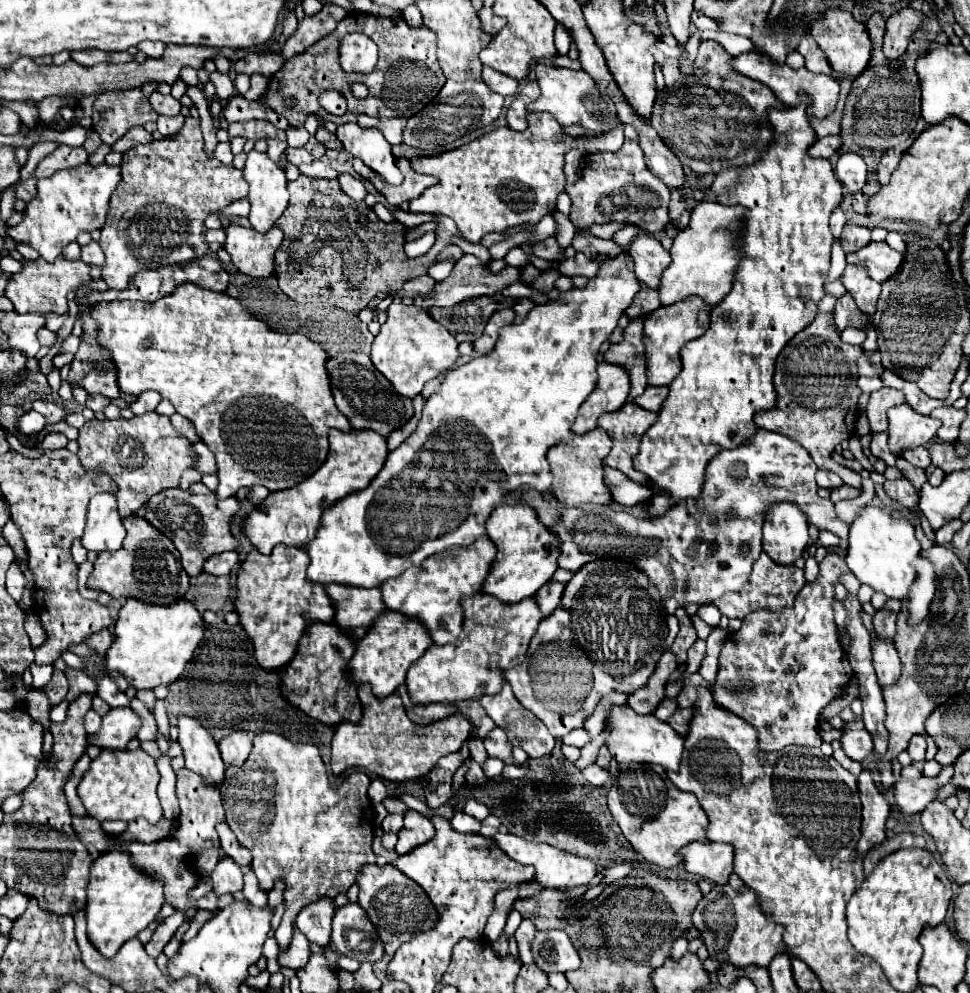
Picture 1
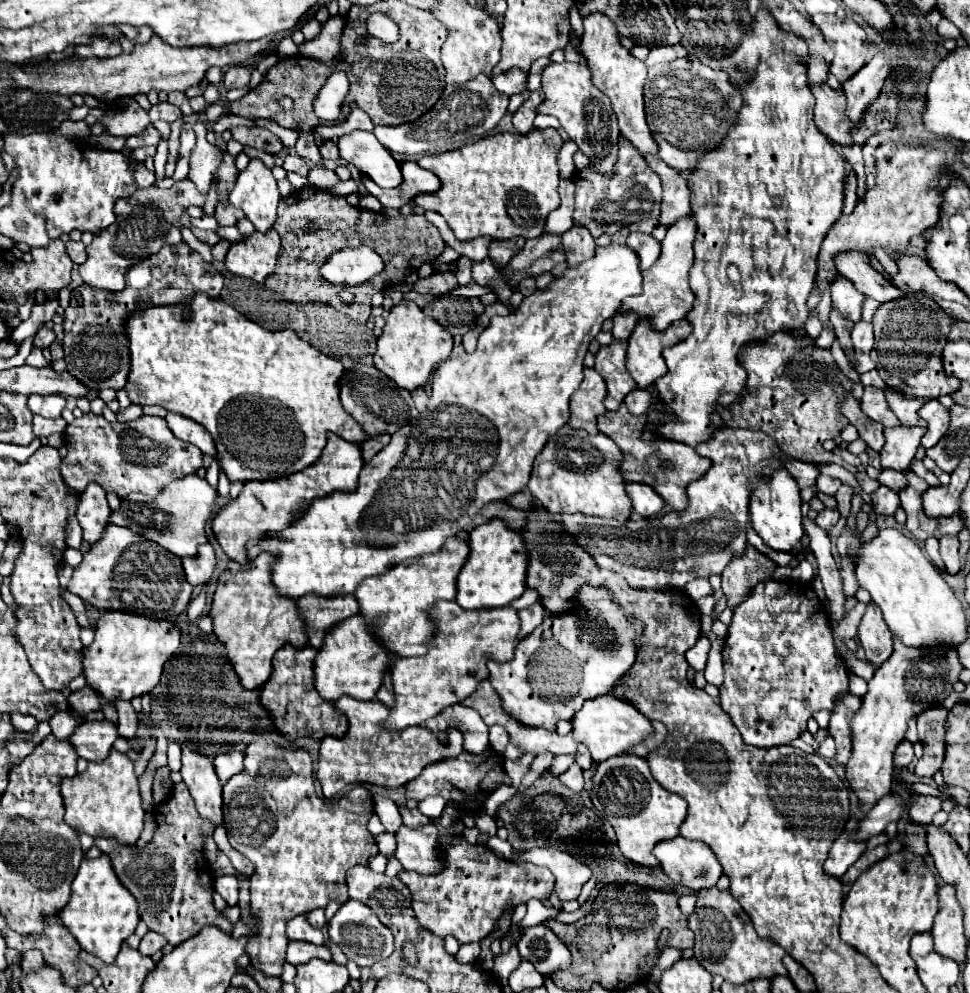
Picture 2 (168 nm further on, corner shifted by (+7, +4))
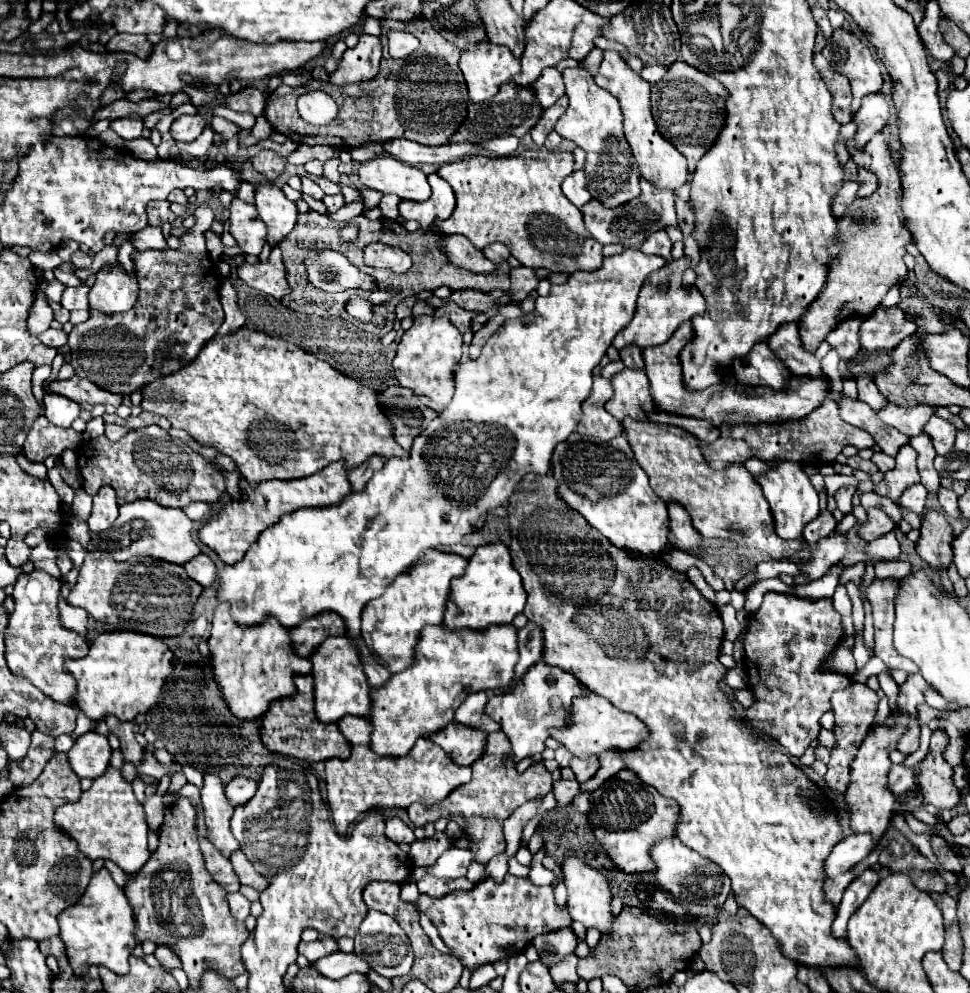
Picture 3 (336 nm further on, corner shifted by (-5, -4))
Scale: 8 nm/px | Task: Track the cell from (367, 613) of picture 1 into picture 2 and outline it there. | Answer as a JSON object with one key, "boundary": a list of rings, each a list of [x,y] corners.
{"boundary":[[[304,596],[296,602],[296,606],[300,618],[306,624],[310,648],[318,648],[326,632],[334,624],[358,614],[358,604],[354,596],[338,596],[338,600],[322,600],[322,596]]]}

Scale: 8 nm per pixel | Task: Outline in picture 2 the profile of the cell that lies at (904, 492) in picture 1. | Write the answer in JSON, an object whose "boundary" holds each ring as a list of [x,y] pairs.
{"boundary":[[[880,486],[870,496],[872,496],[870,516],[892,516],[900,506],[898,504],[898,496],[894,496],[894,492],[890,492],[890,488],[882,488]]]}

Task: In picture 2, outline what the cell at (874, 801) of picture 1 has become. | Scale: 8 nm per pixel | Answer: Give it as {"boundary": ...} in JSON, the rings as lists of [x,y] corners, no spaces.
{"boundary":[[[848,820],[844,834],[832,844],[828,858],[824,862],[824,872],[828,876],[840,878],[860,858],[860,854],[866,850],[866,842],[854,842],[850,838],[852,832],[856,830],[856,824],[858,824],[856,820]]]}

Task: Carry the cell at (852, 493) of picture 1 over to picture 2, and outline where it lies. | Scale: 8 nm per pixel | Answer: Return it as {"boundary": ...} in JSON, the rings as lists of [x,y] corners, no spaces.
{"boundary":[[[824,508],[824,510],[818,512],[818,516],[816,516],[816,524],[818,524],[822,530],[832,532],[832,528],[838,524],[838,518],[840,518],[840,512],[838,512],[838,510]]]}

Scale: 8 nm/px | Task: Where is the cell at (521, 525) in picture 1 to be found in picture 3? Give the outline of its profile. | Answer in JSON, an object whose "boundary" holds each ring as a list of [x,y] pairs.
{"boundary":[[[482,544],[476,548],[464,576],[452,584],[452,594],[446,604],[444,626],[450,630],[472,628],[484,630],[492,624],[510,624],[516,614],[524,610],[526,590],[516,568],[512,568],[512,556],[506,544]]]}

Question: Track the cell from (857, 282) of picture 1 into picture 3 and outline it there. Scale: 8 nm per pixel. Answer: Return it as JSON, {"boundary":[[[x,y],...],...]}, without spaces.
{"boundary":[[[846,316],[826,336],[828,344],[838,350],[840,358],[852,360],[854,356],[858,356],[860,352],[860,334],[858,332],[860,332],[862,320],[864,316]]]}

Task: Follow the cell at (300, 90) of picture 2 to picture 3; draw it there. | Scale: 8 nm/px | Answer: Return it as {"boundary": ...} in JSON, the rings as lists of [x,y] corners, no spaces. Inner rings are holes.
{"boundary":[[[414,18],[408,22],[394,22],[394,28],[412,32],[420,38],[420,48],[402,58],[382,58],[380,72],[376,78],[358,84],[344,84],[334,86],[322,80],[310,80],[306,86],[290,88],[286,84],[278,86],[276,92],[268,94],[264,106],[264,118],[270,126],[286,134],[296,144],[328,144],[328,146],[364,146],[368,142],[386,142],[394,138],[406,138],[426,146],[440,146],[446,144],[448,138],[456,132],[460,122],[466,118],[466,106],[470,104],[464,76],[458,68],[460,52],[446,40],[440,32],[432,28],[432,24],[424,18]],[[310,90],[324,90],[328,92],[338,104],[338,116],[334,118],[332,126],[314,126],[302,120],[296,110],[296,100],[300,94]]]}

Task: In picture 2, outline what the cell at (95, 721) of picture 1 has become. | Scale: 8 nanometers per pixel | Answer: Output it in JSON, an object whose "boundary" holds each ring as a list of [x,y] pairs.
{"boundary":[[[58,712],[58,716],[54,716],[54,720],[50,720],[52,734],[58,740],[66,740],[70,736],[70,732],[74,732],[76,726],[78,726],[78,722],[70,716],[70,712]]]}

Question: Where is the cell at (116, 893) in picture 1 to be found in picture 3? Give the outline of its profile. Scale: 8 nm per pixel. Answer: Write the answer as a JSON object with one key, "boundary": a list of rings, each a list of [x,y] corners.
{"boundary":[[[106,868],[94,872],[80,902],[66,908],[66,912],[58,916],[58,922],[60,922],[60,938],[66,944],[66,954],[70,966],[74,968],[74,974],[78,976],[86,974],[92,964],[106,966],[116,974],[126,974],[130,970],[128,958],[134,946],[138,944],[134,936],[134,910],[130,908],[124,890],[112,880]]]}

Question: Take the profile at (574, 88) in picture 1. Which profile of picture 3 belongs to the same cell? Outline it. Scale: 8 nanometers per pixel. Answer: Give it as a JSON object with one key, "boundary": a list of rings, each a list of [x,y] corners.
{"boundary":[[[566,68],[562,76],[570,104],[554,130],[562,138],[576,142],[586,152],[584,172],[588,192],[608,208],[634,200],[640,194],[638,164],[634,164],[634,156],[622,132],[622,112],[618,100],[610,92],[596,86],[592,74],[584,68]]]}

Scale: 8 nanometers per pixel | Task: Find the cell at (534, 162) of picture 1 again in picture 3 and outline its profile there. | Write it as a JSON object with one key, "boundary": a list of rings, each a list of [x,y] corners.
{"boundary":[[[526,152],[526,156],[466,156],[458,162],[442,164],[436,174],[444,178],[454,194],[456,208],[450,218],[436,220],[434,226],[446,234],[462,234],[466,236],[478,250],[486,248],[486,244],[502,242],[510,248],[512,256],[520,260],[520,264],[530,268],[548,268],[550,272],[572,274],[576,270],[598,270],[602,266],[602,244],[598,244],[590,232],[586,232],[583,215],[560,190],[562,180],[572,172],[574,156],[572,152]]]}

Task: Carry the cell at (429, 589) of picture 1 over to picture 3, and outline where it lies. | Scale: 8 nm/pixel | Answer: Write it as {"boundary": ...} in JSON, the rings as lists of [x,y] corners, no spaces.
{"boundary":[[[428,550],[410,570],[402,572],[382,596],[370,600],[362,610],[362,634],[364,640],[372,642],[372,654],[392,674],[402,672],[414,664],[414,648],[420,630],[426,624],[442,624],[446,600],[450,596],[452,580],[466,572],[468,558],[452,552]]]}

